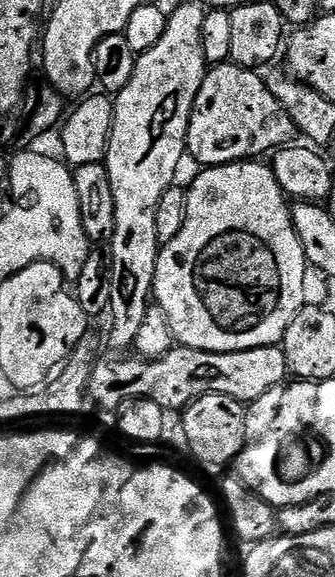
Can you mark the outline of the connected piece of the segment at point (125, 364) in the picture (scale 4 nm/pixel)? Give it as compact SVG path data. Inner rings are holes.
M268 345L247 351L216 353L174 347L167 355L152 359L140 355L102 356L95 363L89 380L88 400L109 411L115 411L127 399L146 397L166 411L183 411L195 399L208 393L231 395L231 399L242 403L252 403L276 385L284 385L289 368L284 348Z

